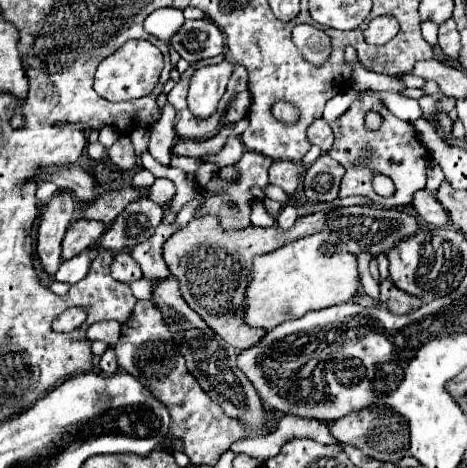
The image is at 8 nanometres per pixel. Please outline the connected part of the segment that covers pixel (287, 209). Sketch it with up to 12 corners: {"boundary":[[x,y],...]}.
{"boundary":[[286,204],[276,218],[280,228],[290,228],[298,218],[296,208]]}

